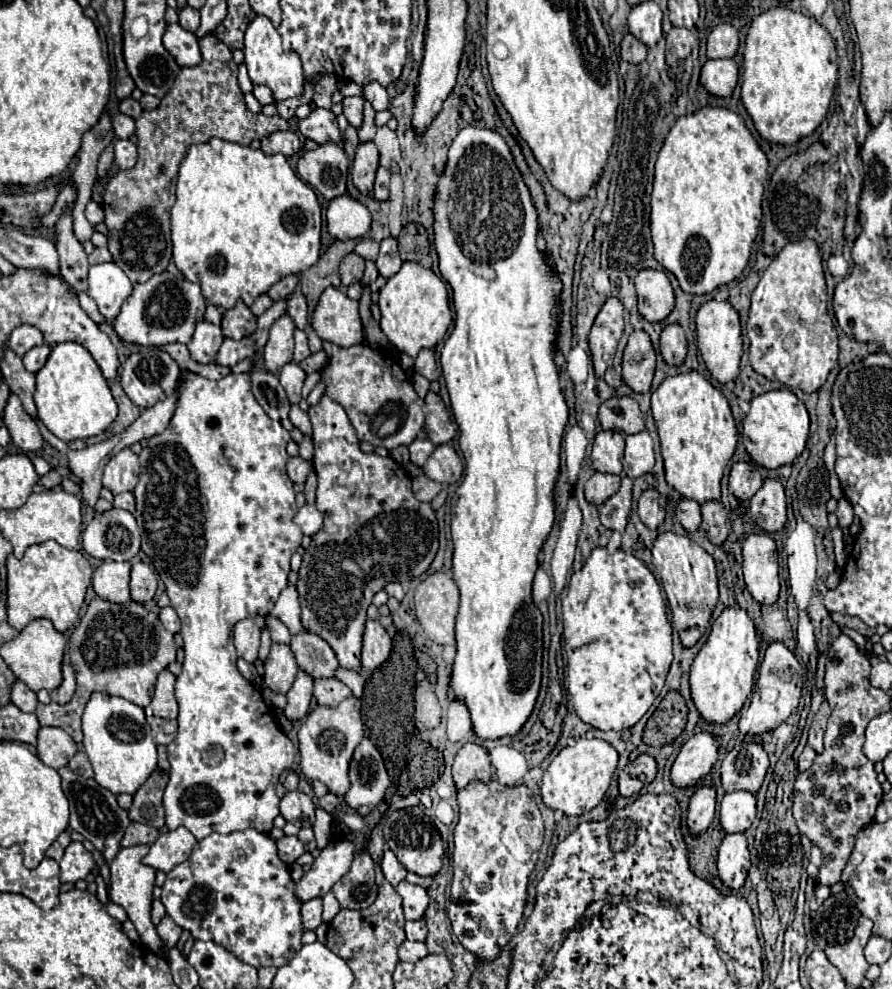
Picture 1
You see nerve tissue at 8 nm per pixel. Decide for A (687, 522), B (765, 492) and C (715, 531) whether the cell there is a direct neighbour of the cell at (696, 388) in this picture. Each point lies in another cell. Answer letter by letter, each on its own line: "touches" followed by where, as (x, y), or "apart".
A: touches (691, 499)
B: apart
C: touches (709, 501)

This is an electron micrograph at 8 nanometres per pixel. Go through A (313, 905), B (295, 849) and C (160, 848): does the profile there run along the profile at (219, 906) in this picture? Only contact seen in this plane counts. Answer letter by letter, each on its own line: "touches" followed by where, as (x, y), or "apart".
A: touches (301, 917)
B: touches (278, 855)
C: touches (185, 859)

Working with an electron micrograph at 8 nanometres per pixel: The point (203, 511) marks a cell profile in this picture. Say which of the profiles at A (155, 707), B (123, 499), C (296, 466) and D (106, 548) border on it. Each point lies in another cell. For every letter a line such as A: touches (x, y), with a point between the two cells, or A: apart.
A: touches (176, 698)
B: touches (135, 501)
C: touches (288, 475)
D: touches (138, 530)

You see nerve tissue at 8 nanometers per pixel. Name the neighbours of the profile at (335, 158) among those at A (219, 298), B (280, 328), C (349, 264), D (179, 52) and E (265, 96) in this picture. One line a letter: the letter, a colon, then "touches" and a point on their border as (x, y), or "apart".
A: touches (307, 182)
B: apart
C: apart
D: apart
E: apart

